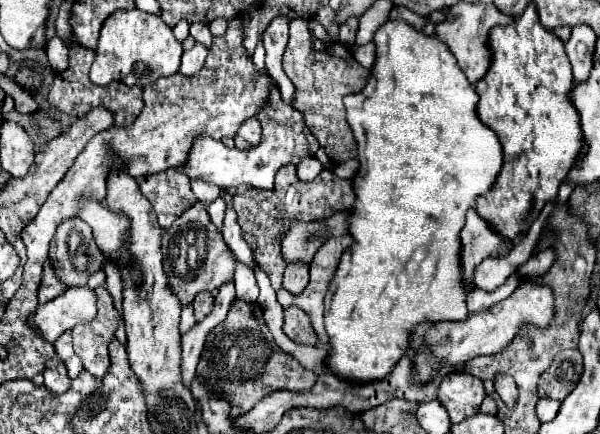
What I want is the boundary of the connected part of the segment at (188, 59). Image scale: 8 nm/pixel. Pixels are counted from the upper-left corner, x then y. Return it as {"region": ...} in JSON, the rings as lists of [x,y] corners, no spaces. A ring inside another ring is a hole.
{"region":[[[196,42],[196,46],[192,50],[184,52],[182,54],[182,66],[180,66],[182,76],[186,76],[186,78],[196,76],[202,70],[202,64],[206,60],[206,54],[208,54],[208,50],[202,44],[198,44],[198,42]]]}

